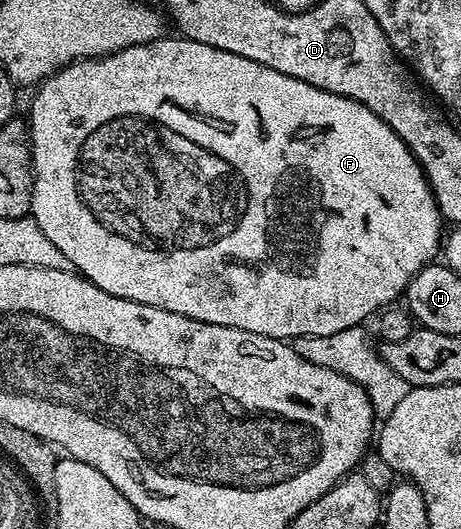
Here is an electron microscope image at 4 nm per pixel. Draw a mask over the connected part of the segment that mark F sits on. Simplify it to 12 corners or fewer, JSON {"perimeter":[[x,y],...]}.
{"perimeter":[[165,35],[30,118],[110,295],[287,342],[437,260],[370,107]]}

